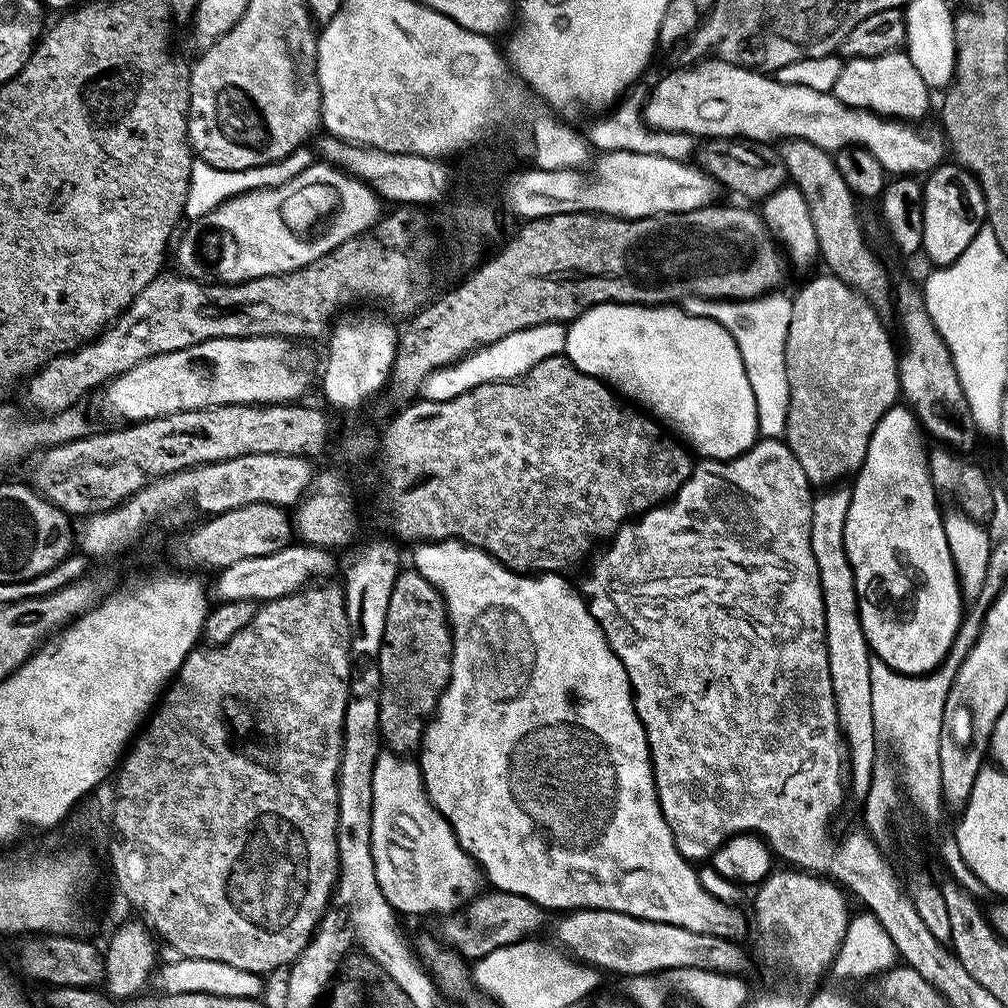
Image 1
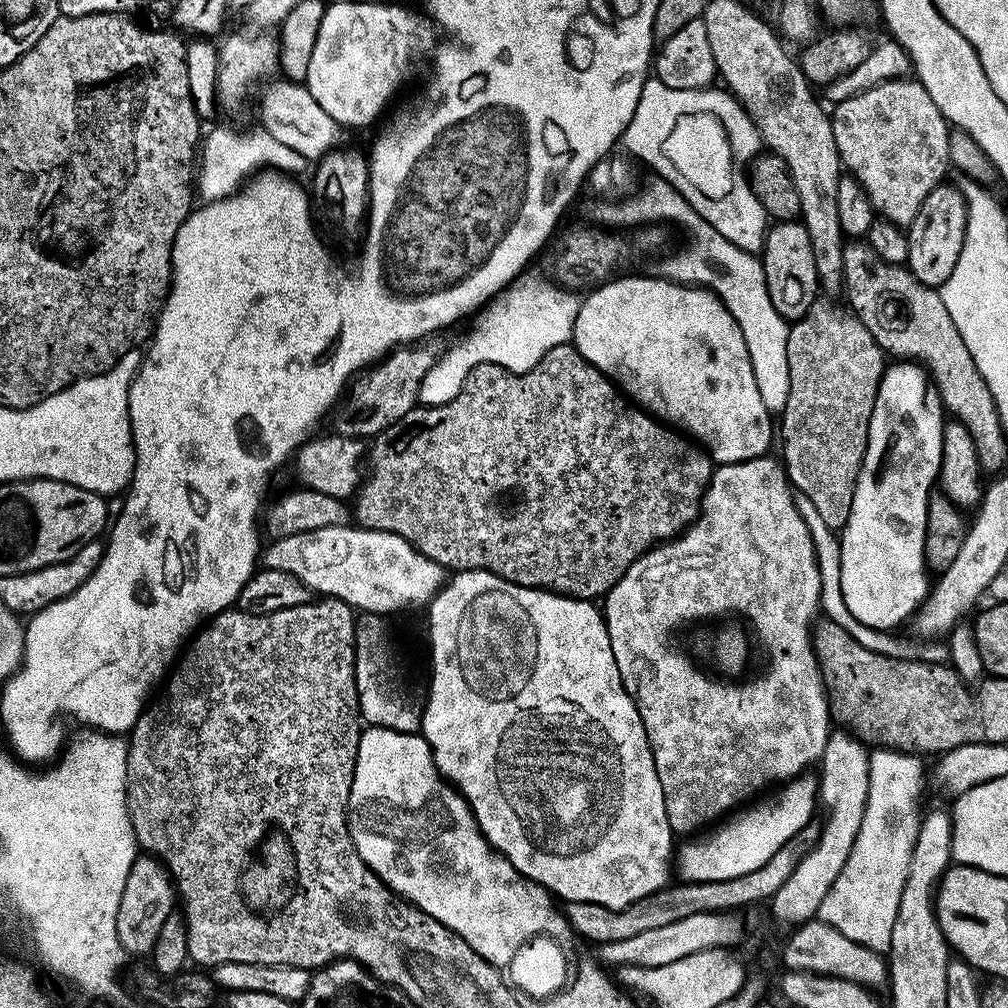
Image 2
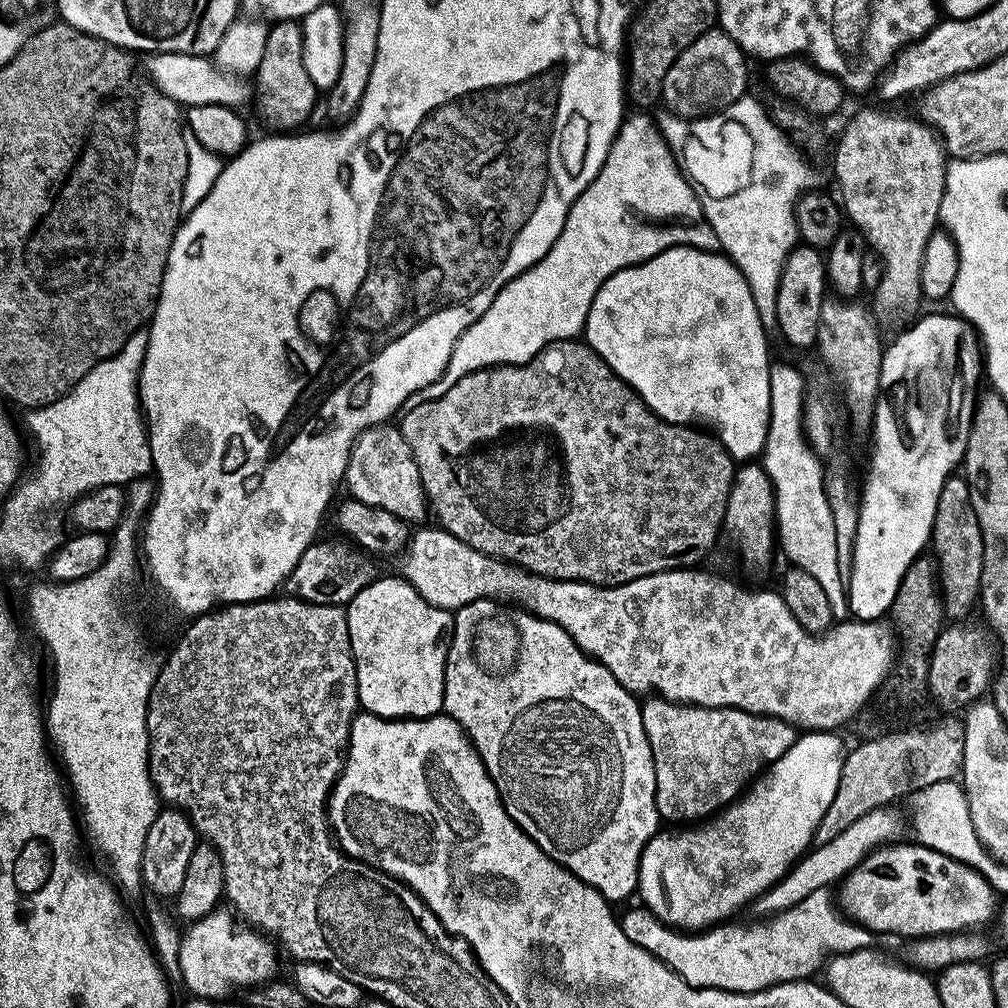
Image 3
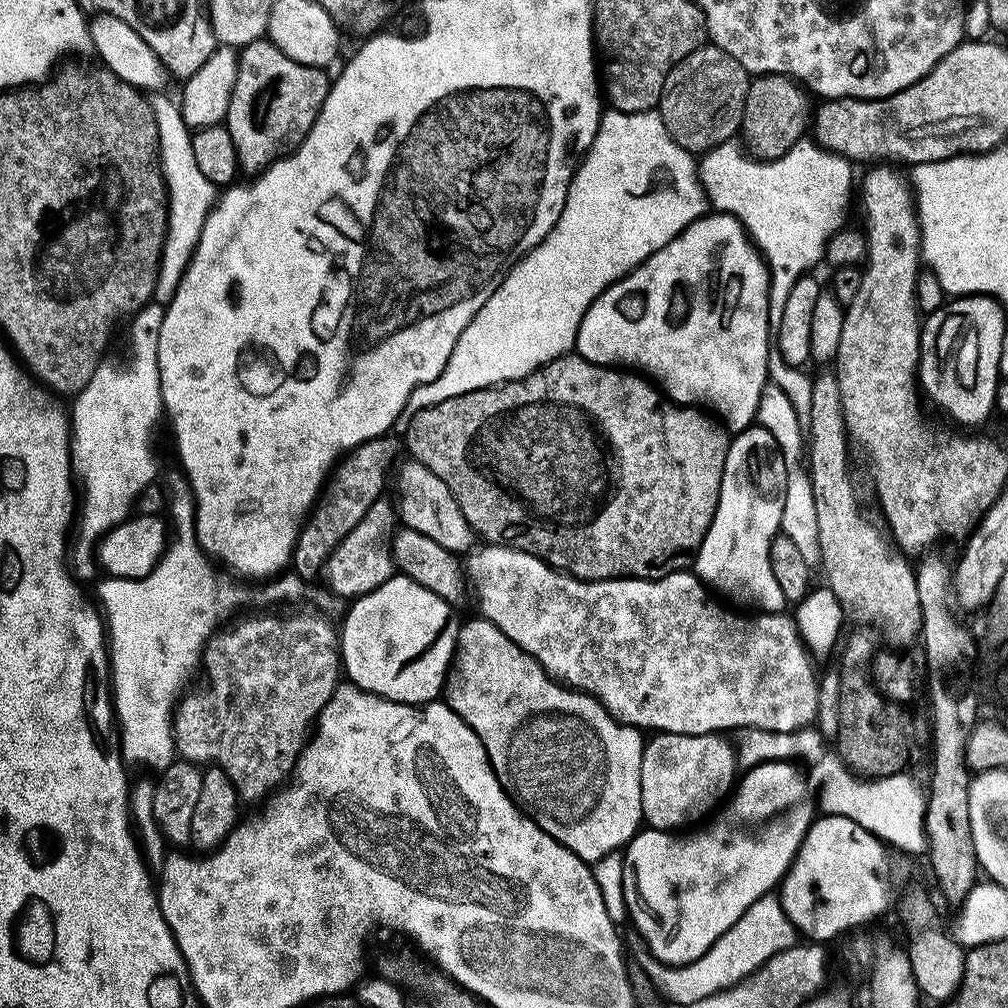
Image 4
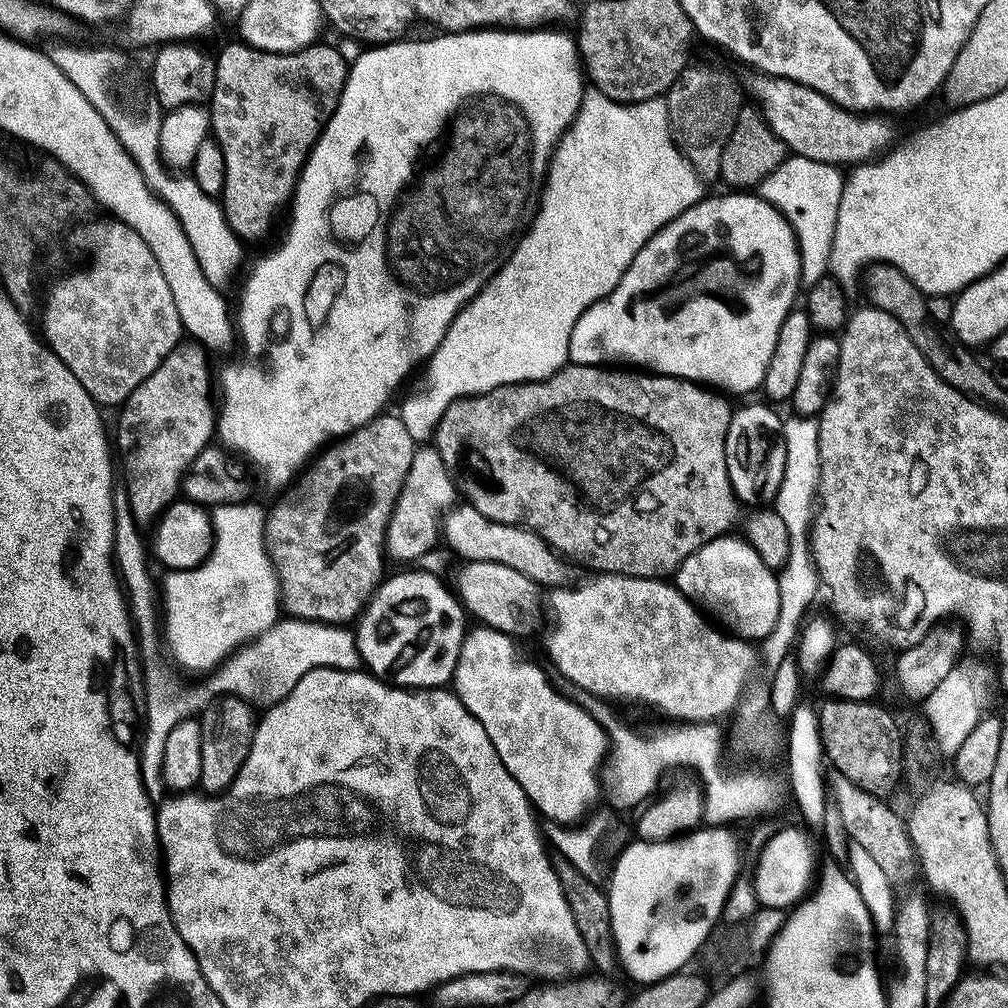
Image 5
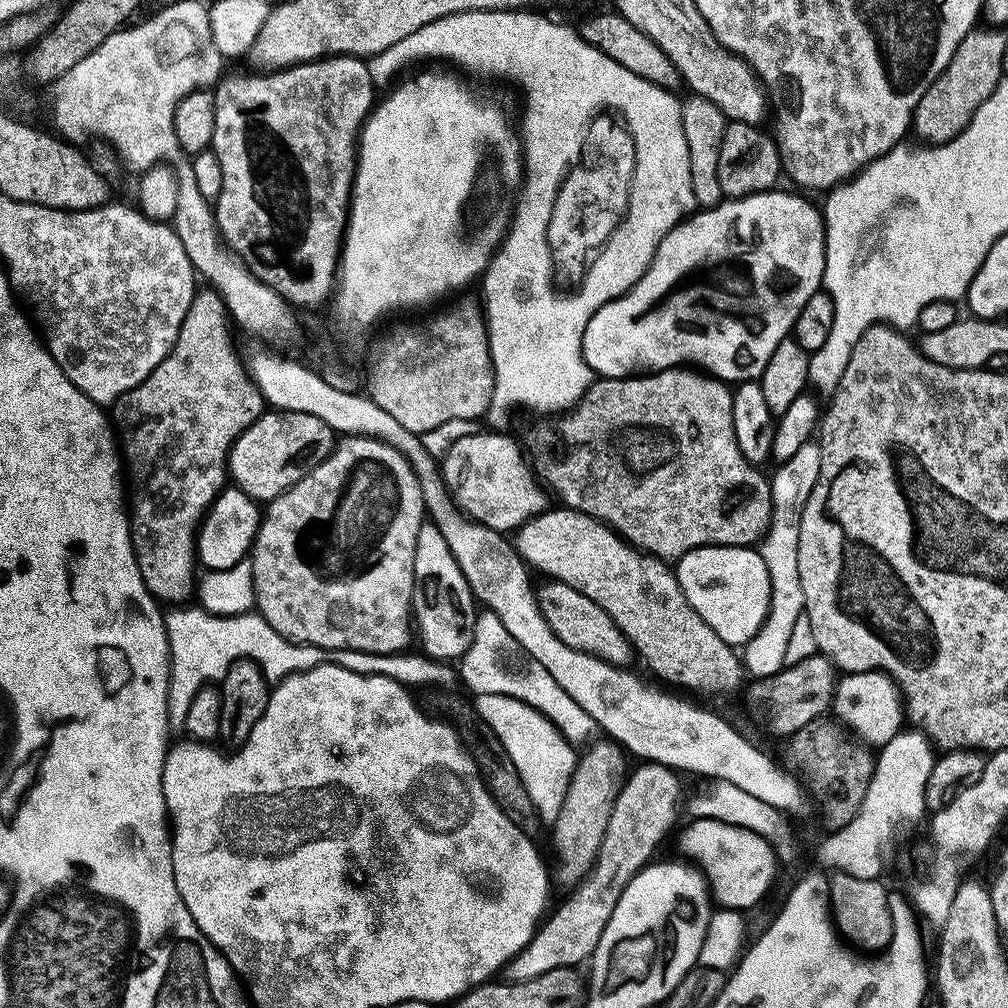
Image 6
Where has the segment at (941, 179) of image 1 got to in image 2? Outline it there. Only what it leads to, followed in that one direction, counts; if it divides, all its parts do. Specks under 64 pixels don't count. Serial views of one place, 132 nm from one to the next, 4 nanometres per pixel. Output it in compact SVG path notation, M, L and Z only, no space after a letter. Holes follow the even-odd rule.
M951 182L939 184L930 194L926 194L926 202L914 214L914 222L907 225L908 262L907 269L926 286L939 289L941 284L954 274L954 266L958 266L958 254L962 254L966 222L968 221L968 203L964 197L963 187L955 188Z

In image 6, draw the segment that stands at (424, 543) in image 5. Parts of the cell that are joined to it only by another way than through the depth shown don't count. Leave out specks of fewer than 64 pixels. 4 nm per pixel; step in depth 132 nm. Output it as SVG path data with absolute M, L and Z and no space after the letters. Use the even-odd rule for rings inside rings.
M481 430L459 438L439 465L444 485L460 512L469 520L503 534L511 533L525 520L539 516L550 504L549 493L530 471L525 449L517 441L516 444L500 432Z

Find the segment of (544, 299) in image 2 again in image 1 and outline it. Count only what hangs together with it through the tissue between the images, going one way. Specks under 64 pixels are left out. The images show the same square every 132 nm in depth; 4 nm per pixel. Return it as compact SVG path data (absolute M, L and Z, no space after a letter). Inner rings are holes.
M539 324L518 330L514 334L506 334L498 342L480 348L471 356L465 356L459 364L451 368L439 368L424 379L422 396L425 400L449 400L458 398L458 394L466 394L474 386L497 384L499 380L514 380L517 376L525 376L538 362L551 356L563 353L566 346L566 328L562 324Z

